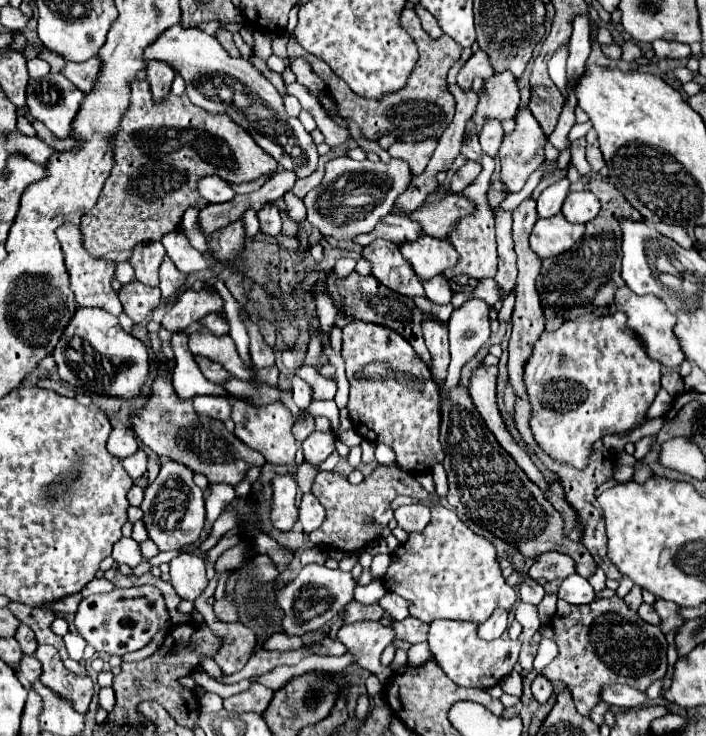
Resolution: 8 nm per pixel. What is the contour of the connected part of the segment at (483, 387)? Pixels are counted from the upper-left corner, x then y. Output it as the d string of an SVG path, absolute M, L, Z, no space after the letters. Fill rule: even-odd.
M486 365L476 367L470 377L470 397L476 405L476 409L480 411L482 419L486 421L488 429L496 435L498 443L512 455L512 459L518 463L518 467L524 469L524 473L530 477L530 481L534 481L542 491L548 491L550 485L548 485L546 477L532 463L530 453L514 441L514 437L510 435L510 431L504 425L504 419L502 419L498 403L496 403L496 379L498 379L498 367L486 367Z

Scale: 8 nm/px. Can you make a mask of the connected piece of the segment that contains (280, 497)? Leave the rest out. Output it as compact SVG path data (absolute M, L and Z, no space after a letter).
M276 475L272 481L272 491L272 523L280 531L290 531L298 519L298 507L294 503L298 485L290 475Z

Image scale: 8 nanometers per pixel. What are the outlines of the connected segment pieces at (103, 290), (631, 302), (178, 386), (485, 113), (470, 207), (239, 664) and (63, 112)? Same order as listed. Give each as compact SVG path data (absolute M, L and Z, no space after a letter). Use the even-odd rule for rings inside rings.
M64 223L62 227L56 229L56 237L62 245L62 251L66 257L66 267L70 273L70 285L74 289L74 295L76 295L76 301L80 303L80 307L100 307L100 309L108 311L110 315L118 317L122 313L122 305L120 305L116 291L112 289L112 279L116 275L116 261L106 261L104 257L92 257L82 245L80 225Z
M628 287L618 289L614 303L616 303L616 307L620 311L624 311L628 315L628 327L640 339L642 347L646 349L646 353L650 357L654 357L656 361L660 361L664 367L678 369L680 363L684 361L684 351L678 345L678 339L674 337L674 331L672 331L674 323L676 323L676 317L666 309L666 305L658 297L654 297L654 295L642 295L640 297L634 291L630 291Z
M184 333L172 335L172 349L176 353L174 369L174 391L178 399L192 399L194 395L224 395L226 389L204 379L194 355L188 349L188 337Z
M494 73L488 81L484 81L484 95L480 95L478 109L474 113L476 131L482 129L482 121L486 117L494 117L500 121L514 119L520 103L520 93L514 77L510 73Z
M458 193L458 195L444 197L442 203L416 209L414 213L410 213L410 219L416 219L426 235L436 239L446 239L450 237L454 225L458 225L462 217L472 215L474 209L476 205L468 197Z
M216 621L212 629L216 629L216 633L222 633L222 637L226 637L226 645L222 645L214 661L218 663L224 675L240 671L250 659L252 649L256 645L254 631L244 623L224 623L224 621Z
M48 73L42 79L30 79L26 87L26 105L30 115L42 121L56 137L72 135L72 121L82 99L84 93L62 73Z

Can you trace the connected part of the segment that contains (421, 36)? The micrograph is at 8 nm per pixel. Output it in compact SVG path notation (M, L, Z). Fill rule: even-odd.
M414 7L404 9L402 27L414 37L414 41L418 45L418 51L420 51L420 61L418 61L416 69L412 71L408 85L404 89L400 89L398 93L386 95L382 101L366 101L366 99L358 97L356 93L352 93L350 87L346 85L346 81L342 81L338 75L334 75L334 71L328 69L328 65L324 61L320 61L318 57L310 57L298 45L298 41L294 41L294 37L290 37L290 43L288 43L288 57L306 57L306 59L310 59L312 69L324 79L326 87L336 97L338 111L342 113L342 117L356 121L360 125L362 133L364 133L364 137L368 137L372 141L378 141L384 133L394 133L400 141L440 139L440 135L444 133L444 129L450 125L450 121L454 117L454 105L456 105L452 93L448 91L446 73L460 59L462 47L456 45L456 41L446 37L446 35L442 35L440 39L430 39L430 35L422 29ZM390 109L394 109L394 113L390 113Z

